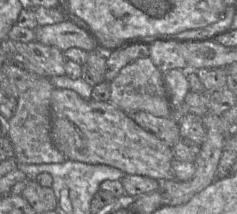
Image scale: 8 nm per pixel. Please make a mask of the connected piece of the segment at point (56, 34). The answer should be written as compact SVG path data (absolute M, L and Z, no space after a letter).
M70 21L38 26L35 29L35 37L35 41L46 46L54 46L62 52L69 48L80 48L87 52L98 49L103 52L98 40L88 29Z

